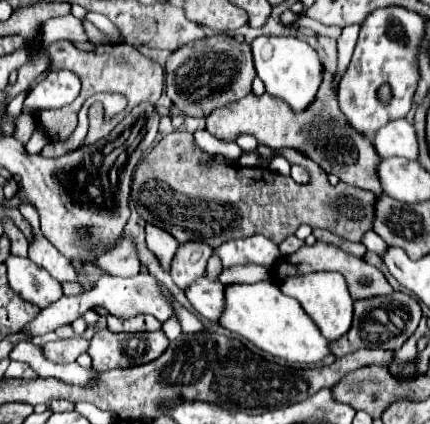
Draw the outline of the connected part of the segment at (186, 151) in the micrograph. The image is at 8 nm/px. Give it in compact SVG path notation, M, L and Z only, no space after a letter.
M175 131L167 137L163 137L139 163L135 171L135 179L131 185L131 197L133 205L139 213L139 217L151 225L157 225L161 229L167 229L179 243L187 241L203 241L211 247L219 247L229 239L239 239L255 233L263 233L265 237L273 239L275 243L285 241L289 235L297 231L299 225L307 223L311 227L327 229L347 241L361 241L363 233L371 229L371 217L373 217L373 203L375 195L371 195L365 189L351 187L347 183L331 185L327 181L327 173L311 163L305 161L305 167L311 173L309 185L297 185L291 177L277 175L273 171L267 171L263 167L241 167L241 165L221 165L221 163L209 163L213 159L211 153L201 151L193 135L187 131Z

